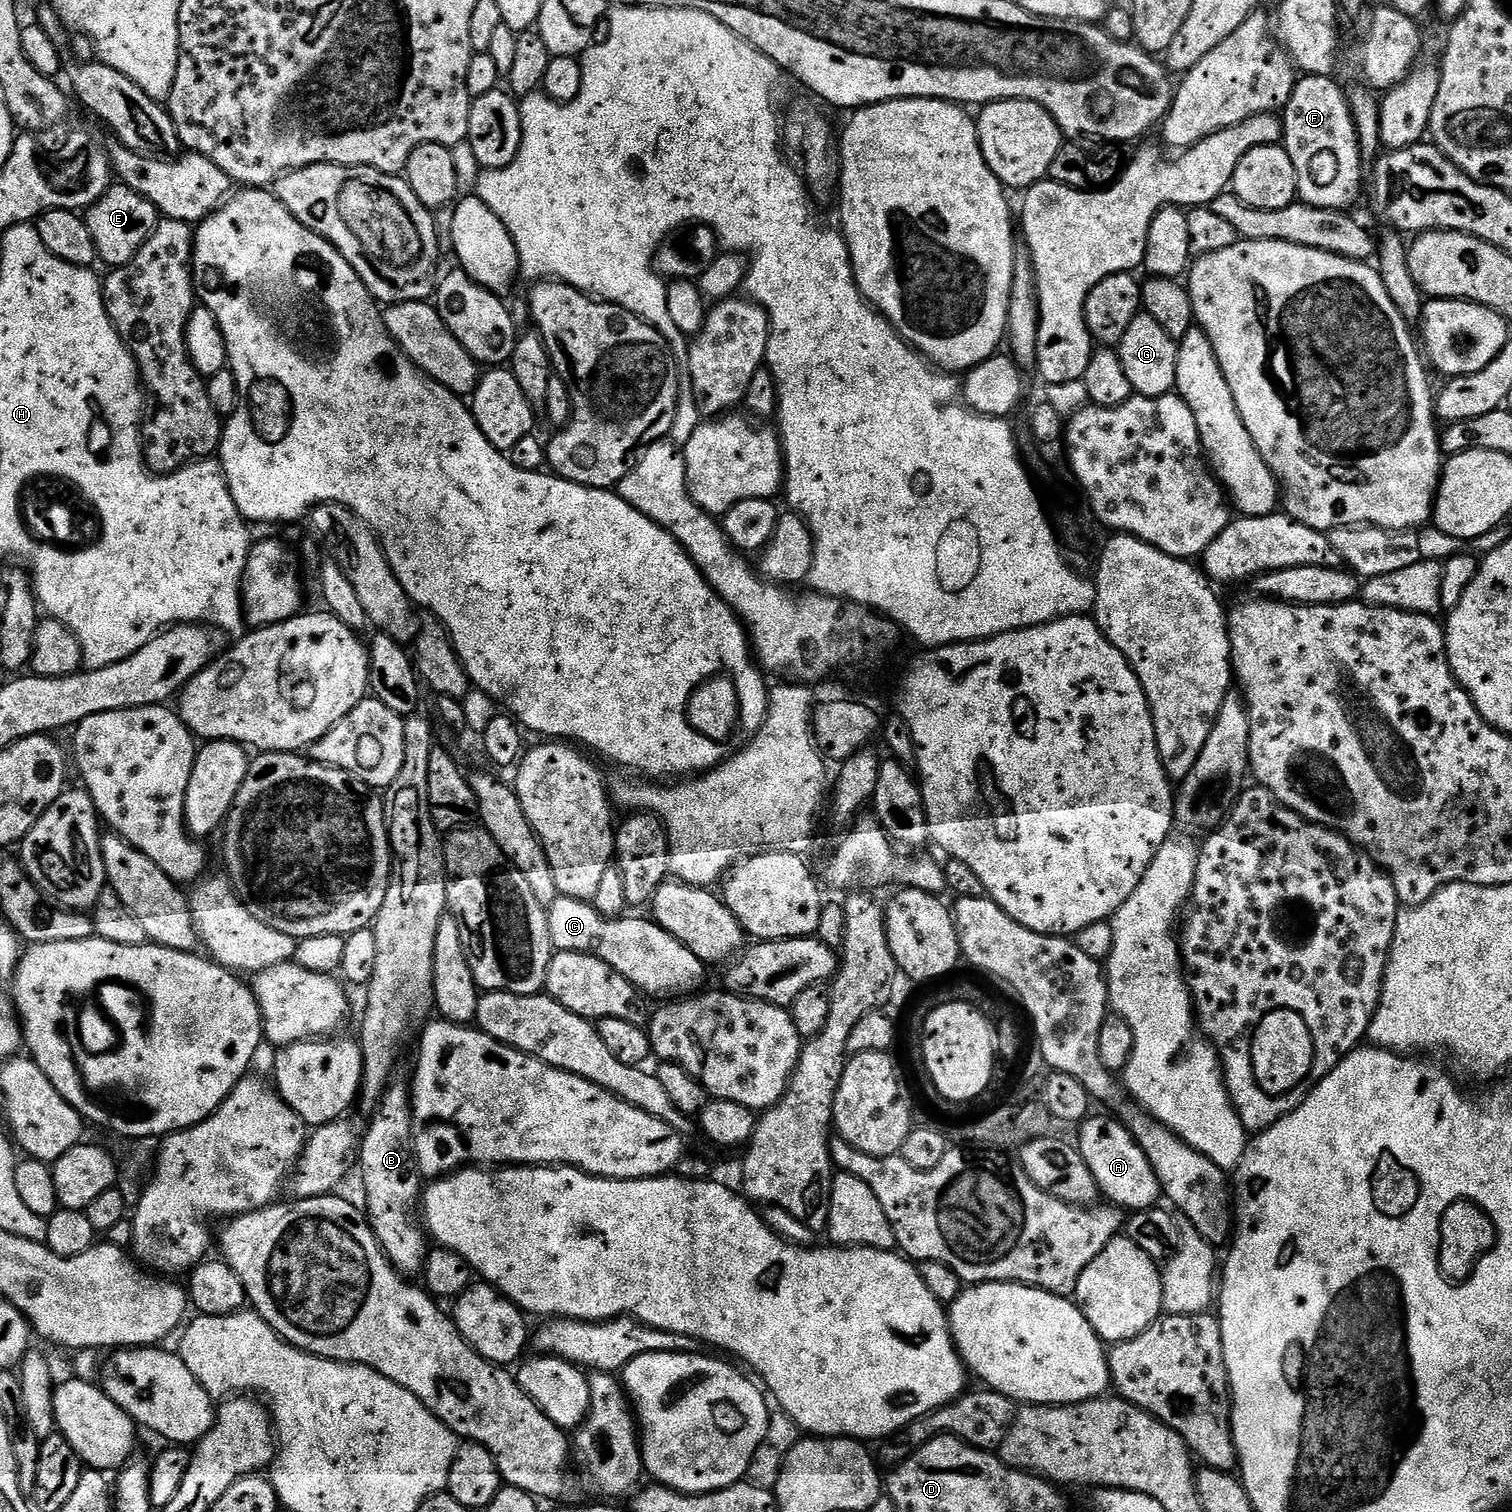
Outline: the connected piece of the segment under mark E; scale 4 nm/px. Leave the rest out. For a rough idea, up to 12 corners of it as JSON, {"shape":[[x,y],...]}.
{"shape":[[116,182],[87,209],[100,260],[130,262],[162,217]]}

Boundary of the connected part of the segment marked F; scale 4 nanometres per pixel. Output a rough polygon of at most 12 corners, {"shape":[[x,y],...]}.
{"shape":[[1301,75],[1282,147],[1303,203],[1342,212],[1365,179],[1349,93]]}

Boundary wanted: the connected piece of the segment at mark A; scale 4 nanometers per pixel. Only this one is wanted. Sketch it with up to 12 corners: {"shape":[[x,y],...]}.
{"shape":[[1119,1119],[1079,1125],[1078,1147],[1103,1199],[1153,1207],[1162,1193]]}

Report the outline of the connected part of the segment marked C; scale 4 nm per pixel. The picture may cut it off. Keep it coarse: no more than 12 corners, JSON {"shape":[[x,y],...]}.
{"shape":[[556,899],[555,951],[596,955],[649,997],[687,998],[707,965],[656,921]]}

